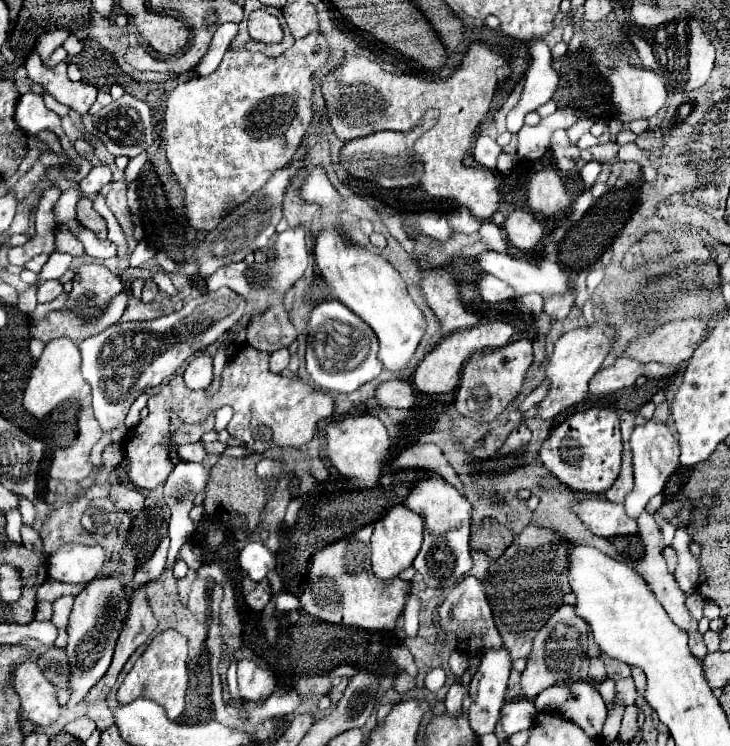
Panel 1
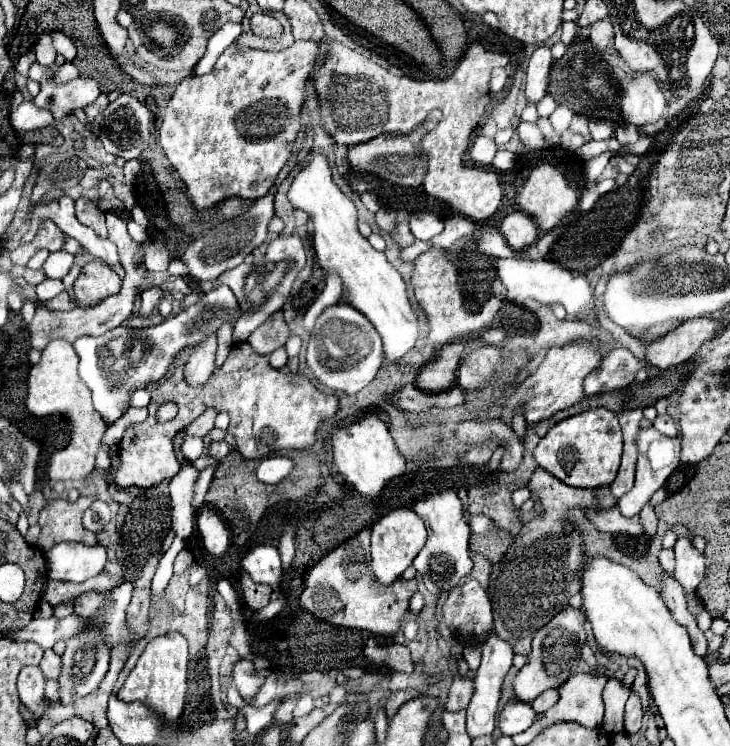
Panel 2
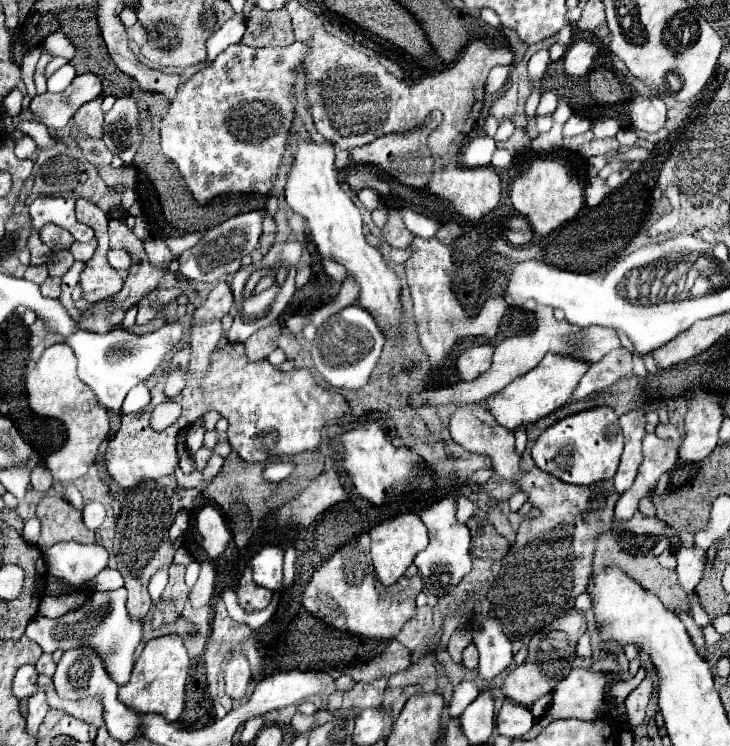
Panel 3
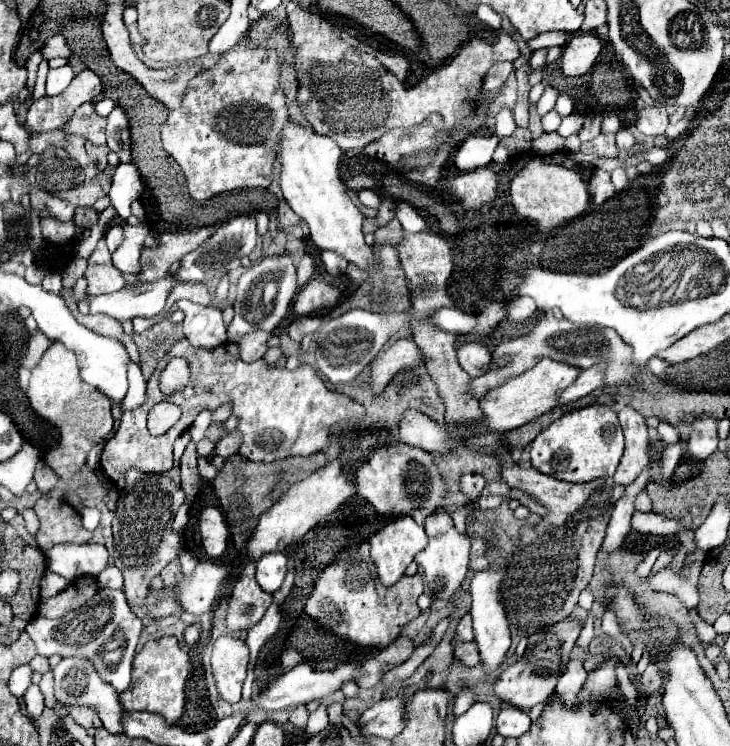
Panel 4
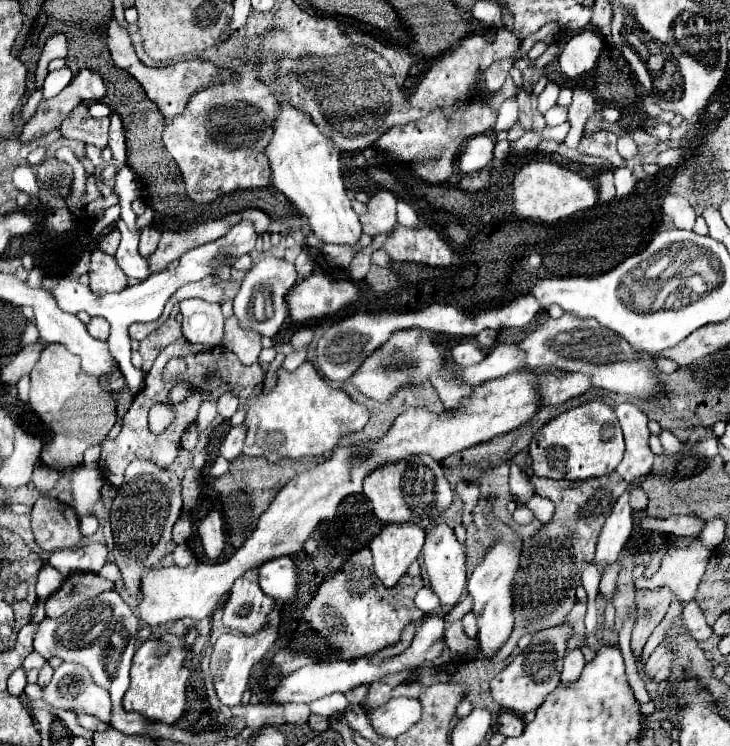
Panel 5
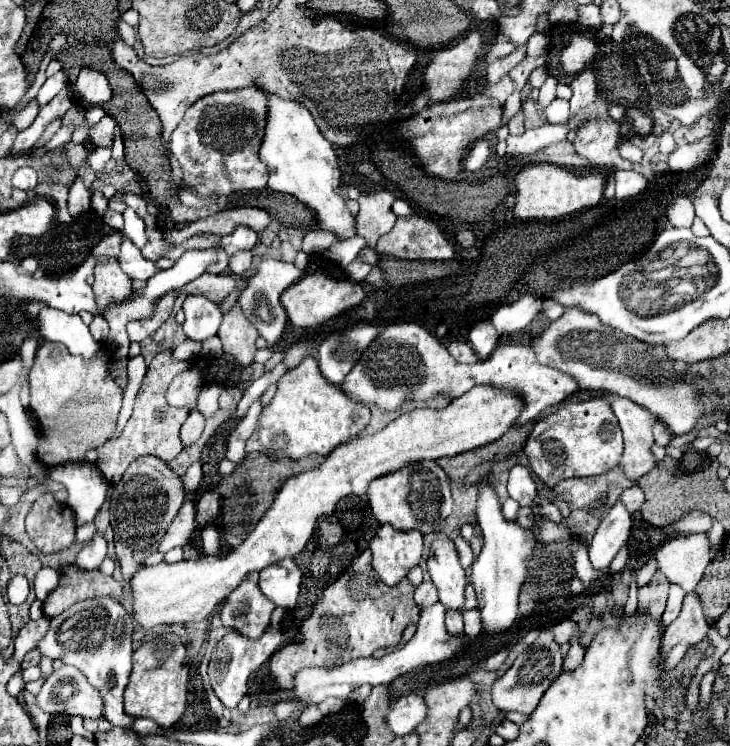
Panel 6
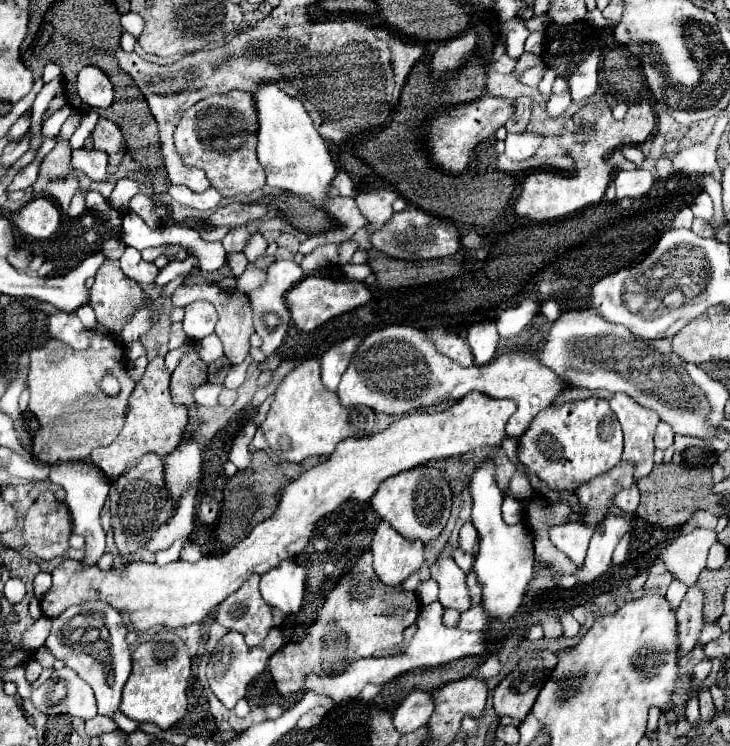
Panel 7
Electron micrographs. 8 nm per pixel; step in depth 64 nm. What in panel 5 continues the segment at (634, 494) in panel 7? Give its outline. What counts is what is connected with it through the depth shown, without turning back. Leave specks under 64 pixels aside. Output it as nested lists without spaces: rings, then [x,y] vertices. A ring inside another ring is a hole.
[[[640,486],[632,488],[632,492],[630,492],[630,508],[632,510],[644,510],[646,504],[648,504],[648,496],[644,494],[644,490]]]

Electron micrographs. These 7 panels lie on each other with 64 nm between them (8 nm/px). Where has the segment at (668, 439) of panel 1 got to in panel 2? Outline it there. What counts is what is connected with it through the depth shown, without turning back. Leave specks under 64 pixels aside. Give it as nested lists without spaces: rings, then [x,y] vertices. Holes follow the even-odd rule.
[[[646,428],[646,430],[640,430],[638,438],[638,464],[636,464],[636,482],[634,482],[634,488],[622,496],[618,500],[618,510],[622,516],[630,518],[630,516],[636,516],[640,512],[640,508],[644,504],[648,504],[650,496],[668,480],[668,476],[676,470],[678,466],[678,456],[680,456],[680,440],[678,438],[668,438],[664,434],[660,434],[658,430],[654,428]]]

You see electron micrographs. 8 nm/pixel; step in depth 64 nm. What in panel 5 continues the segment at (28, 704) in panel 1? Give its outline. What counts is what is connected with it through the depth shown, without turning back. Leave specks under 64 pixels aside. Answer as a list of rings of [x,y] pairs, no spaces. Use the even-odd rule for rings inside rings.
[[[18,668],[18,670],[8,678],[8,692],[10,692],[12,696],[20,696],[22,690],[24,690],[24,686],[26,686],[26,672],[24,672],[24,668]]]

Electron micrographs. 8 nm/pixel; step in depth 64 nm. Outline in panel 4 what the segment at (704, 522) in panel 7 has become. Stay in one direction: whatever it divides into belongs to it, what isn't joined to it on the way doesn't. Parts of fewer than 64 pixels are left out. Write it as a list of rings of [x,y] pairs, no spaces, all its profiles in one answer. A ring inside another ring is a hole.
[[[634,512],[632,528],[640,534],[662,534],[662,536],[674,536],[678,532],[688,530],[680,520],[672,520],[654,512]]]

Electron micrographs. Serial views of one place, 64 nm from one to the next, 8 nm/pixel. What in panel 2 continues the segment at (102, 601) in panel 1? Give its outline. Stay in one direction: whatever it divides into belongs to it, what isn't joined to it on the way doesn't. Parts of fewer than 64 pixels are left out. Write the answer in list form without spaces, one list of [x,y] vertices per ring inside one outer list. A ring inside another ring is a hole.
[[[86,592],[86,594],[78,596],[78,598],[74,600],[74,612],[76,612],[76,614],[82,614],[82,616],[86,616],[86,618],[92,618],[92,616],[98,612],[100,600],[104,600],[106,594],[108,594],[108,592]],[[88,630],[76,640],[68,642],[58,676],[62,702],[70,702],[94,692],[108,672],[108,662],[108,646],[104,640],[100,640],[100,636],[96,636],[96,630]]]

